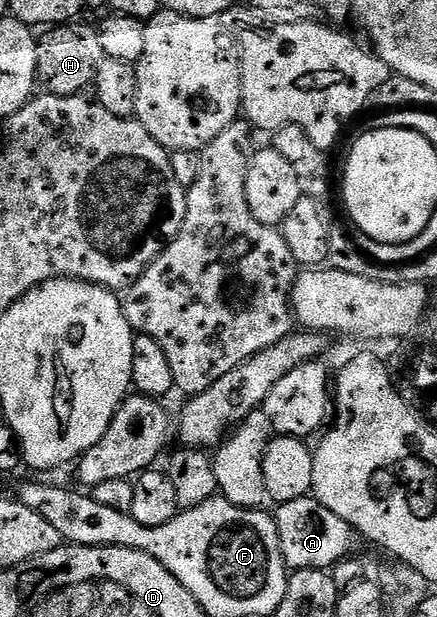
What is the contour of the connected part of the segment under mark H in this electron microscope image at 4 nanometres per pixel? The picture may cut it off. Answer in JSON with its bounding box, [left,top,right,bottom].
[36,20,104,96]

